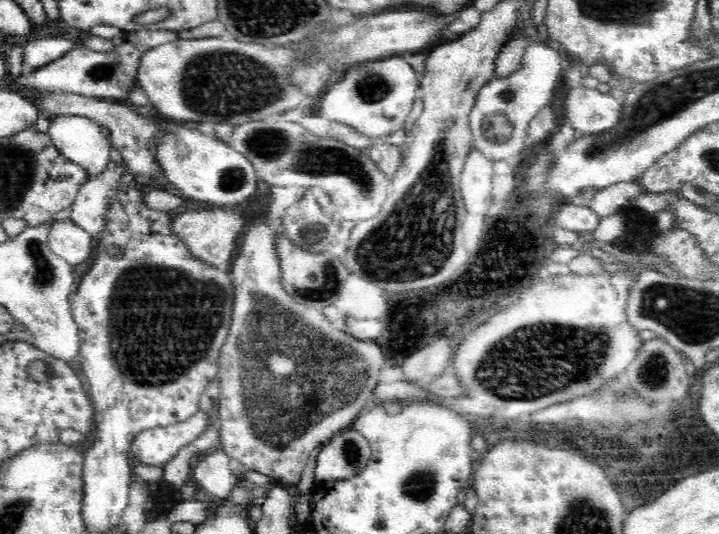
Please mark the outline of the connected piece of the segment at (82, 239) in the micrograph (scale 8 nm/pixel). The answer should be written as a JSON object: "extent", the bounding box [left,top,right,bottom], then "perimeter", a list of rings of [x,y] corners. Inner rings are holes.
{"extent":[48,218,95,267],"perimeter":[[[69,218],[52,224],[48,244],[56,256],[63,258],[73,267],[82,264],[93,255],[95,237]]]}

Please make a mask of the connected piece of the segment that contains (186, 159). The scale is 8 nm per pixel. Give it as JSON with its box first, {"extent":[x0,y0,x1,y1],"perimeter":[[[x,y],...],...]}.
{"extent":[156,123,262,208],"perimeter":[[[185,123],[182,128],[174,128],[166,134],[166,138],[156,146],[156,161],[162,167],[166,180],[173,188],[177,188],[184,198],[200,200],[216,208],[232,208],[241,203],[247,205],[251,196],[258,193],[262,187],[254,166],[246,156],[234,150],[228,143],[199,132],[192,124]]]}

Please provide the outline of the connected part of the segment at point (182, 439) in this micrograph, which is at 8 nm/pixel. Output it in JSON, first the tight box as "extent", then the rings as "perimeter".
{"extent":[130,410,210,466],"perimeter":[[[200,410],[184,422],[166,427],[146,428],[134,436],[130,451],[134,458],[147,465],[164,466],[179,450],[206,430],[210,418]]]}

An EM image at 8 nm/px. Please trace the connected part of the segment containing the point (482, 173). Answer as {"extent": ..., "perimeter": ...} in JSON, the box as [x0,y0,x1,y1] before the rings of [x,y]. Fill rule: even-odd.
{"extent":[461,144,494,217],"perimeter":[[[473,144],[473,150],[469,153],[461,174],[462,199],[464,199],[464,205],[466,205],[468,214],[480,214],[480,216],[486,217],[489,216],[488,212],[490,211],[492,202],[494,202],[494,199],[492,199],[492,177],[492,161],[486,159],[486,156],[484,156],[482,152],[478,151],[476,146]]]}

